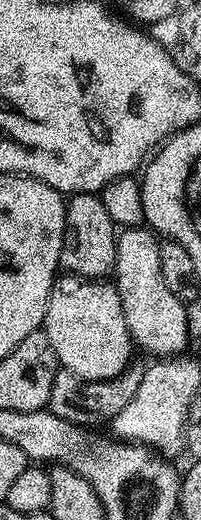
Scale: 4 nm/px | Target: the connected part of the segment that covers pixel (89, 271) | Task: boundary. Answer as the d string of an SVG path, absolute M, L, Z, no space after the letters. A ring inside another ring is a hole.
M72 194L65 207L65 238L60 268L66 274L82 279L108 278L117 268L115 251L118 232L118 226L113 224L111 215L107 215L107 207L103 207L98 194Z

